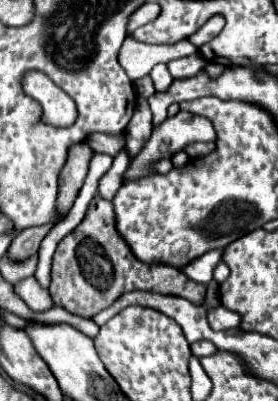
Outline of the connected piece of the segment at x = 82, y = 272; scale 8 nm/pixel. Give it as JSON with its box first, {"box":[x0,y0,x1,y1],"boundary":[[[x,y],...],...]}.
{"box":[49,196,205,318],"boundary":[[[95,196],[89,202],[89,208],[81,224],[71,230],[59,244],[53,256],[51,266],[51,284],[49,294],[55,306],[65,308],[71,314],[93,318],[97,312],[105,310],[117,300],[117,296],[131,290],[149,290],[157,294],[181,296],[193,304],[201,304],[205,296],[205,284],[189,280],[181,270],[171,266],[147,266],[133,256],[129,246],[115,230],[113,204]]]}

